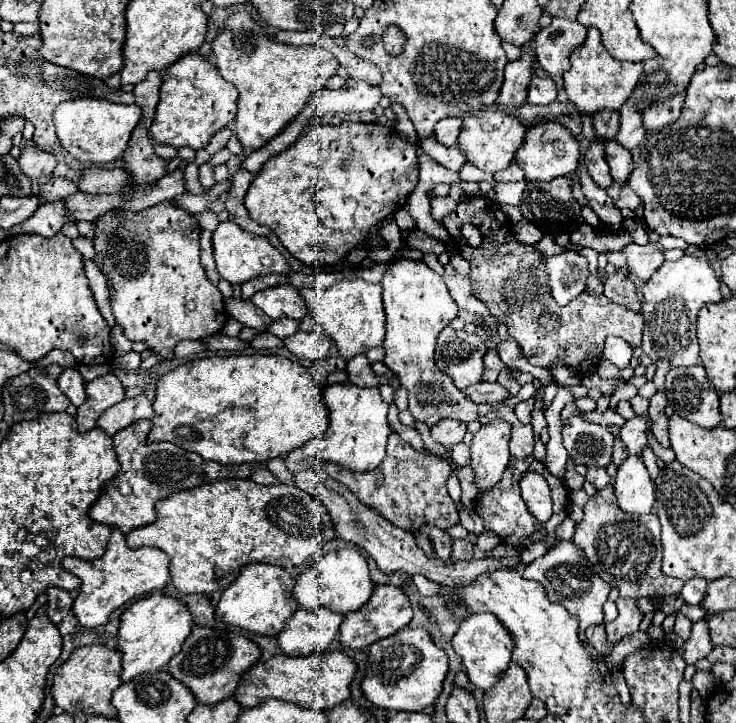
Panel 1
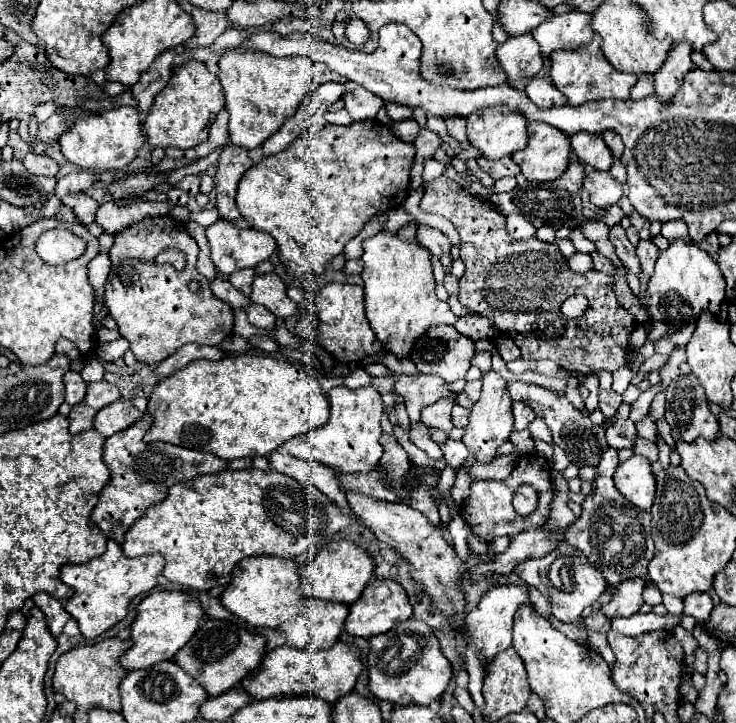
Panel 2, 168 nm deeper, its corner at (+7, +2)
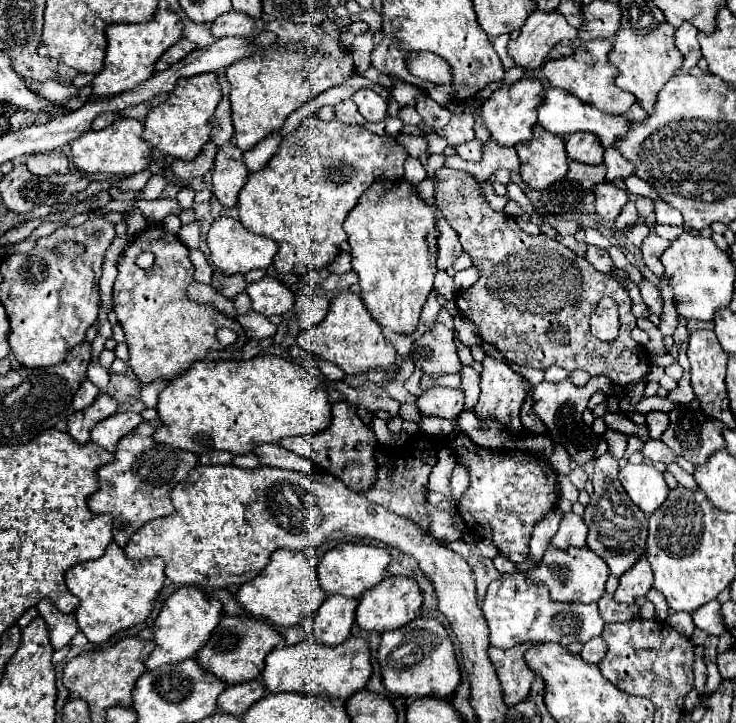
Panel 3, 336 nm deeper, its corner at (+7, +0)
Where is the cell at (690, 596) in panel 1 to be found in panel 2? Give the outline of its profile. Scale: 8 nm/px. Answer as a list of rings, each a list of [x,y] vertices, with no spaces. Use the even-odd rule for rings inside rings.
[[[692,593],[684,599],[684,615],[692,615],[698,625],[706,625],[712,607],[714,603],[708,593]]]

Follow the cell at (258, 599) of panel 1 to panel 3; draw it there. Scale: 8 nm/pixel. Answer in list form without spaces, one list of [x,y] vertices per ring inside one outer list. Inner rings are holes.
[[[278,549],[252,581],[240,585],[234,599],[254,617],[268,619],[276,625],[298,625],[304,617],[320,607],[320,603],[326,599],[326,593],[318,587],[316,569],[302,551]]]

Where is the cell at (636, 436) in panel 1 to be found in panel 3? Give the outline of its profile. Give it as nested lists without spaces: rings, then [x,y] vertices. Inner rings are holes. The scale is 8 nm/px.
[[[650,411],[650,413],[646,413],[648,437],[660,441],[666,427],[668,427],[668,413],[664,413],[664,411]]]

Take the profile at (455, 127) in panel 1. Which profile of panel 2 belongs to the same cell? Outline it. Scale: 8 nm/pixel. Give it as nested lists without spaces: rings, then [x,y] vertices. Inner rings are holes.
[[[452,117],[452,119],[446,119],[446,125],[448,125],[448,135],[452,137],[452,139],[456,139],[458,143],[464,143],[464,141],[468,141],[466,137],[466,119],[462,119],[462,117]]]

